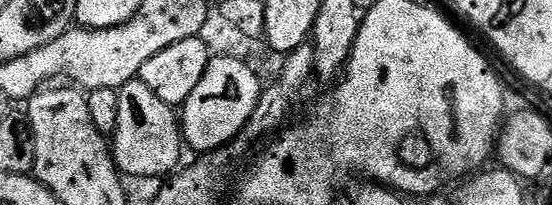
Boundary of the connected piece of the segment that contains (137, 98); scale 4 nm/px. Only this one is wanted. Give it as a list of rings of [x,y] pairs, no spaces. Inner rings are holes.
[[[140,78],[130,80],[118,89],[118,94],[117,130],[113,134],[115,167],[124,177],[140,176],[143,180],[151,180],[154,176],[170,177],[180,167],[179,159],[185,153],[181,120],[176,109],[156,99],[153,90]]]

